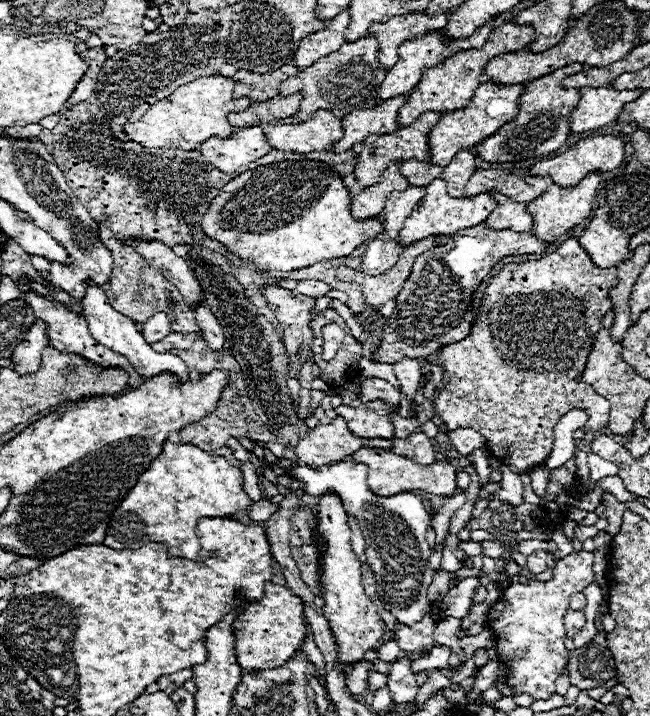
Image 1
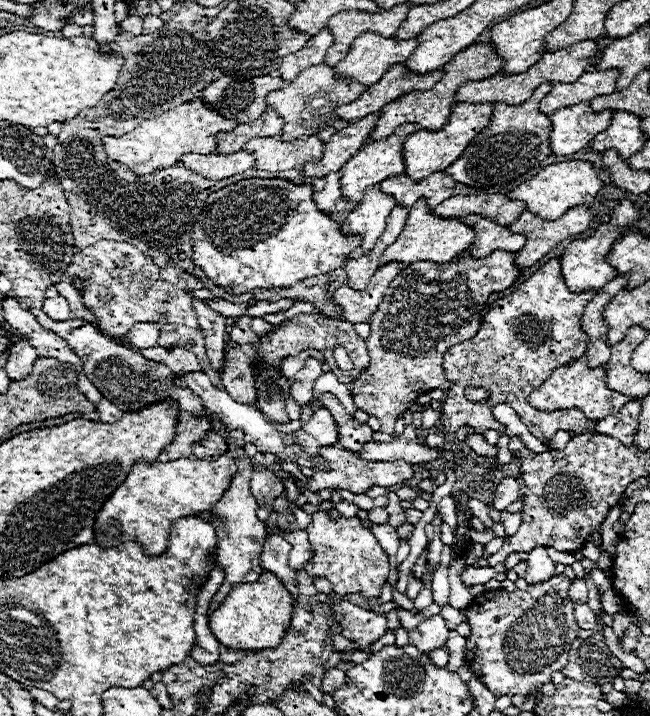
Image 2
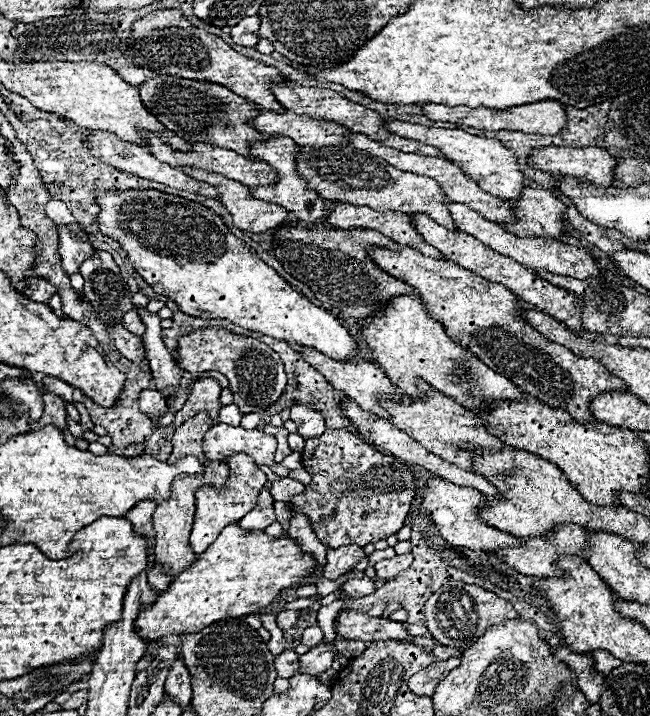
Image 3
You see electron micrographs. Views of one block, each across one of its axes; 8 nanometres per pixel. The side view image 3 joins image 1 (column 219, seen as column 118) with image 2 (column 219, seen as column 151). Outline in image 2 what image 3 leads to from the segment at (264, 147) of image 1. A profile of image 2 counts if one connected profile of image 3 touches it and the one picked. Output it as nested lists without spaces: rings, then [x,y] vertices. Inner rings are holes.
[[[238,150],[234,154],[184,154],[184,158],[180,158],[180,162],[184,166],[188,166],[190,170],[196,170],[198,174],[204,174],[204,178],[212,178],[212,180],[222,180],[222,178],[230,178],[234,174],[246,172],[254,166],[254,154],[246,152],[246,150]]]

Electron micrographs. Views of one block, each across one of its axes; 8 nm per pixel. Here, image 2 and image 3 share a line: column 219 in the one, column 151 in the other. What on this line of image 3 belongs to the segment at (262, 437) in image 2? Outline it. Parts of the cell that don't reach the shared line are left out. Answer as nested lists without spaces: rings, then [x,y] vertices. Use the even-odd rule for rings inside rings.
[[[150,388],[142,390],[138,394],[138,406],[140,406],[142,412],[146,412],[154,420],[158,420],[168,410],[166,398],[162,396],[162,392],[160,390],[150,390]]]

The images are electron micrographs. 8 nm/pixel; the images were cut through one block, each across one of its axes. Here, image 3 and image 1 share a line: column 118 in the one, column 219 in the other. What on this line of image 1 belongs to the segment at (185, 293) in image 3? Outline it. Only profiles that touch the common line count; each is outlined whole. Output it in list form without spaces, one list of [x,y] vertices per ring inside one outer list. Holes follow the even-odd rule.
[[[308,160],[276,162],[268,166],[258,166],[254,170],[236,176],[212,200],[200,224],[208,238],[226,246],[226,250],[238,256],[240,260],[250,260],[260,270],[284,270],[284,272],[300,270],[330,258],[350,256],[354,248],[374,238],[382,230],[382,222],[378,218],[370,218],[364,222],[356,222],[352,218],[350,194],[340,176],[332,170],[332,166]]]

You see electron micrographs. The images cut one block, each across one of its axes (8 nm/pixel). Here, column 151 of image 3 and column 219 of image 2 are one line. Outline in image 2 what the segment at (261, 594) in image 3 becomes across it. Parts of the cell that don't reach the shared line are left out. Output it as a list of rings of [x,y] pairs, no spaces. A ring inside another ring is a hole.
[[[262,572],[252,584],[236,584],[224,602],[210,614],[210,630],[218,642],[230,650],[268,650],[280,646],[292,620],[292,596],[282,586],[282,582],[270,574]]]

